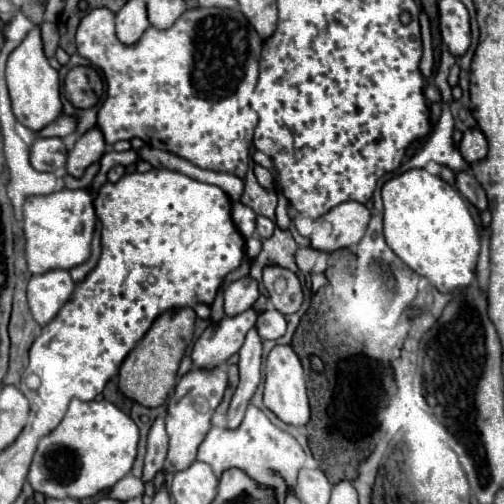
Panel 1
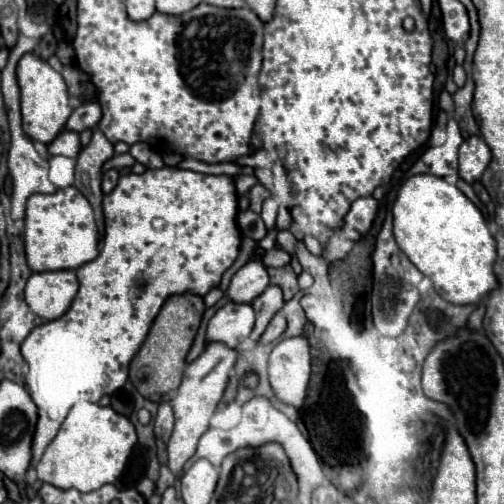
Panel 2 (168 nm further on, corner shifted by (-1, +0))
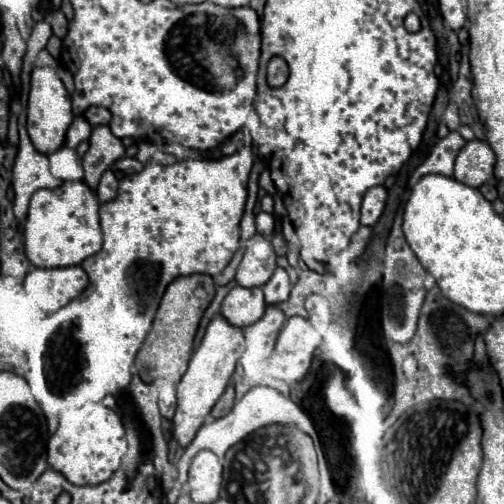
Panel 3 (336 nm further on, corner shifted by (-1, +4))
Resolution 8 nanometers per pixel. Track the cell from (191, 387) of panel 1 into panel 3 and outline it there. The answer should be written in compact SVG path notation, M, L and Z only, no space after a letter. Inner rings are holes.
M218 313L210 321L200 347L192 353L188 371L182 375L180 383L176 385L178 387L178 407L176 407L172 425L174 425L174 437L180 447L186 447L194 439L194 435L202 427L206 415L212 411L214 403L224 393L224 389L234 373L236 361L242 353L242 343L244 343L244 329L230 325L224 315Z

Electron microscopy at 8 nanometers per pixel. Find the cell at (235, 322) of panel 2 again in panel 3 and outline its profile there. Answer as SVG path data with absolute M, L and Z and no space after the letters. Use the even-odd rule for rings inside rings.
M236 285L224 297L220 311L224 313L224 317L228 317L228 321L232 321L232 325L248 327L252 325L252 321L258 321L264 315L264 309L266 301L260 287L246 289Z

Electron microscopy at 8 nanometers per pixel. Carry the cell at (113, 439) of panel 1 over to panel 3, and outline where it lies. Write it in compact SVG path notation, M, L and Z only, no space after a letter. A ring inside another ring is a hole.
M88 403L82 409L62 413L60 415L60 425L48 441L48 463L50 463L50 467L60 471L74 485L98 485L98 483L106 481L120 467L124 455L126 455L124 425L122 425L120 417L112 409L104 407L102 403Z

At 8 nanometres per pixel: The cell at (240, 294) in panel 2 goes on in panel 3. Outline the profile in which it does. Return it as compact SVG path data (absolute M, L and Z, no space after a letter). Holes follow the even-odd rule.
M256 234L242 246L244 255L236 271L236 283L242 287L262 287L276 269L276 254L270 238Z

